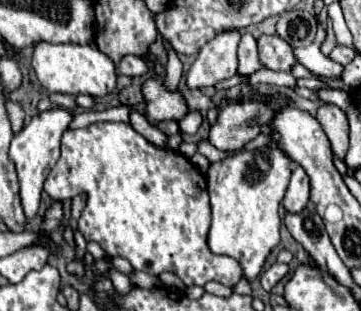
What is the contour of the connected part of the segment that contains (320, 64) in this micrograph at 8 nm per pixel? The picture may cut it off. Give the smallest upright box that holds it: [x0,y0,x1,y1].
[295,21,345,79]

